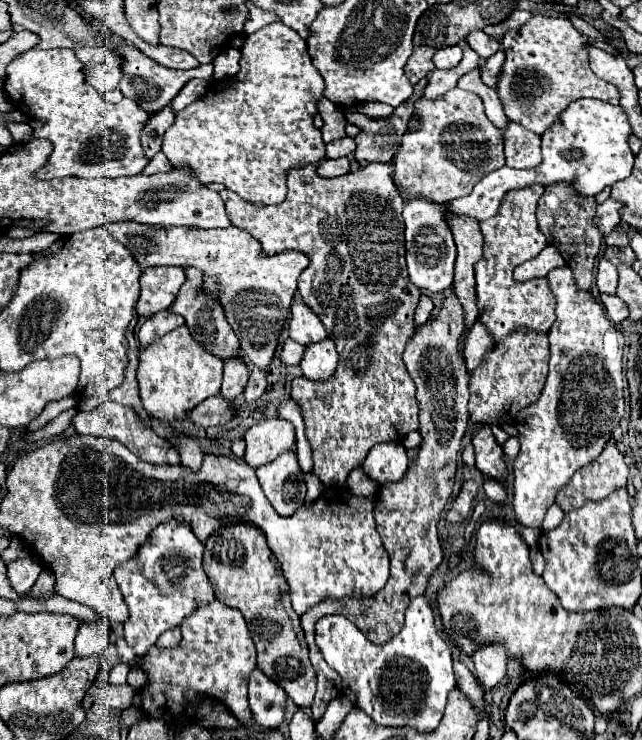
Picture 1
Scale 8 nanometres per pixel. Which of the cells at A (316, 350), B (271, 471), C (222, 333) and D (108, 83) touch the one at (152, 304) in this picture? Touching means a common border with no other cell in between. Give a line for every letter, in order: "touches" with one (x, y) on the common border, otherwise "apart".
A: apart
B: apart
C: touches (180, 287)
D: apart

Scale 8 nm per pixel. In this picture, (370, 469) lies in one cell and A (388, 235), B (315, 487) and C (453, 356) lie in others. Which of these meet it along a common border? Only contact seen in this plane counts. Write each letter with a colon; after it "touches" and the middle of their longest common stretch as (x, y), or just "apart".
A: touches (378, 443)
B: apart
C: touches (401, 478)

